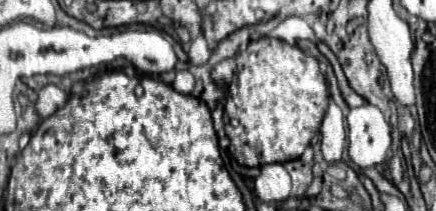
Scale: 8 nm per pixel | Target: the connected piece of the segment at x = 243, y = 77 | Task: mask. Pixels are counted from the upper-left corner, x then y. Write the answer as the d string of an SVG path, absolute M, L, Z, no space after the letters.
M261 37L252 41L247 55L239 55L237 61L237 71L227 88L223 113L225 133L231 139L231 155L243 167L299 159L317 135L329 105L325 77L317 59L285 41Z

